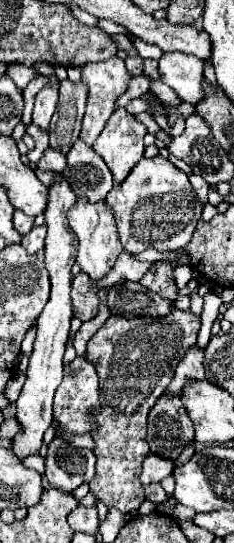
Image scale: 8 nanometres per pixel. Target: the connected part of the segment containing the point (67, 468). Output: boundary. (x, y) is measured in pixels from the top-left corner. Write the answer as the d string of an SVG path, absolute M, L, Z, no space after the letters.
M56 436L48 446L44 476L54 488L72 492L94 478L94 464L96 456L92 450L76 448Z

